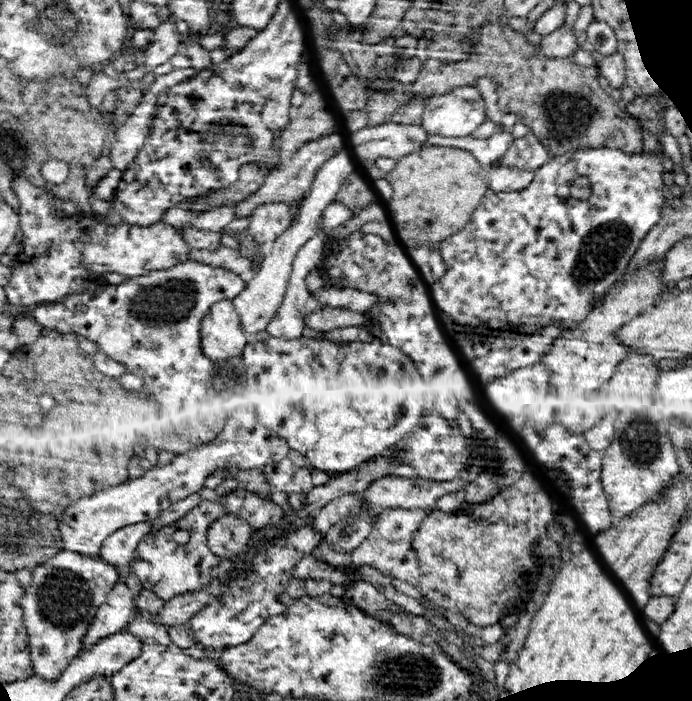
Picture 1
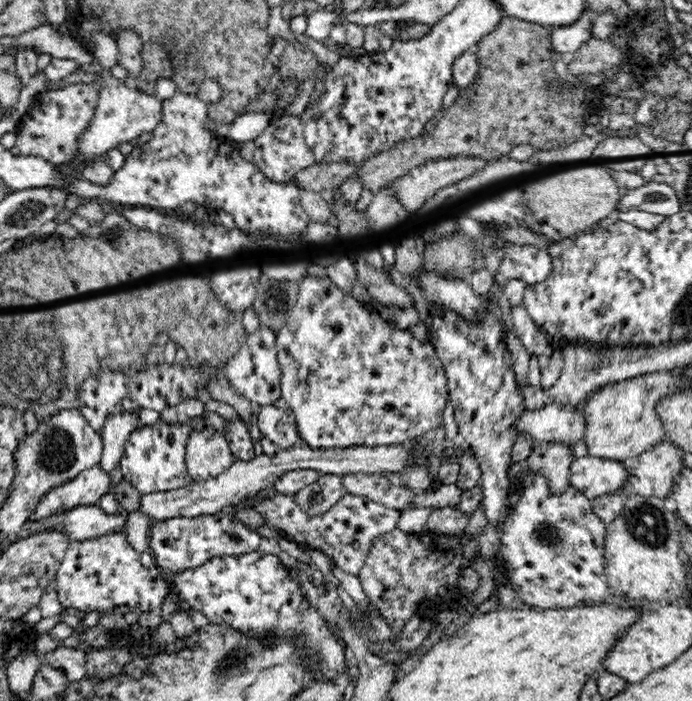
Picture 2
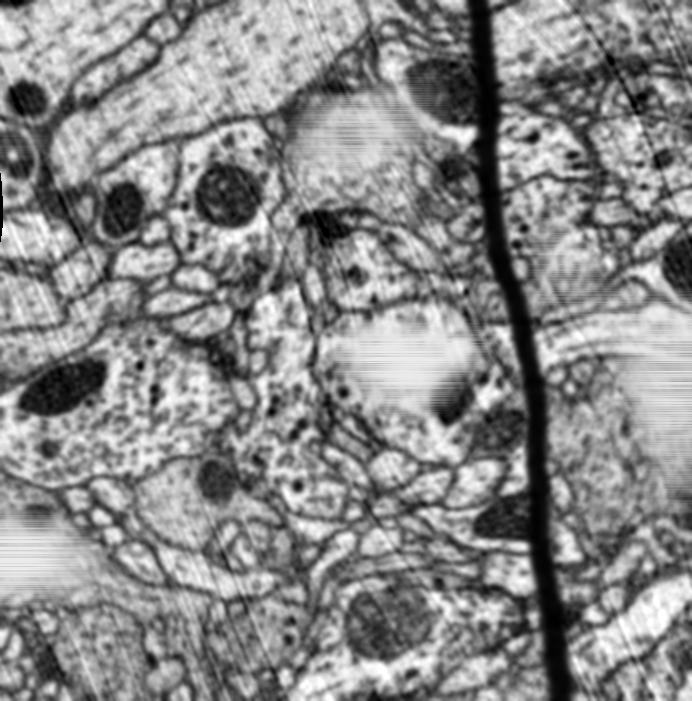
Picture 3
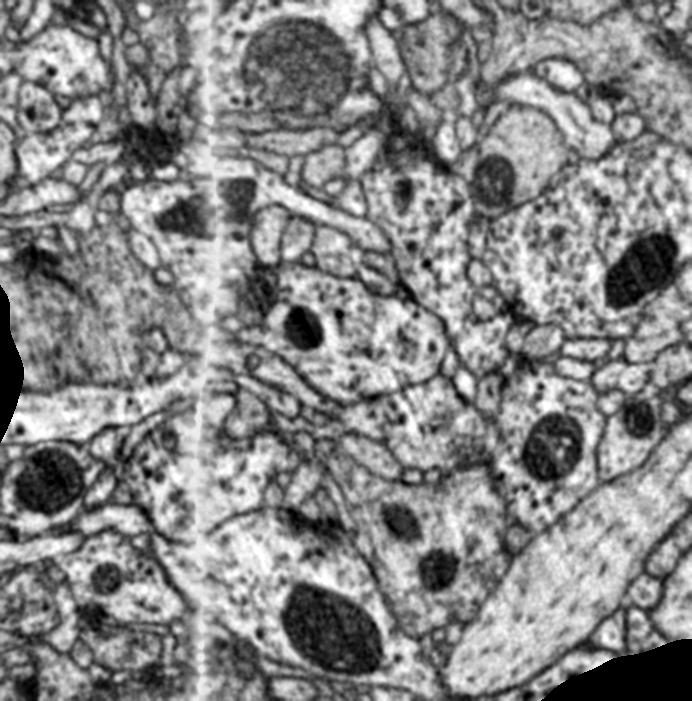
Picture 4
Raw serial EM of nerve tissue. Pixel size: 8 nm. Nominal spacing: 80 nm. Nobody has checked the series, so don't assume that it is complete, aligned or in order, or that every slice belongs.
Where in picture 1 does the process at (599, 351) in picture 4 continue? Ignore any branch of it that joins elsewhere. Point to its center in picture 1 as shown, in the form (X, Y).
(533, 382)

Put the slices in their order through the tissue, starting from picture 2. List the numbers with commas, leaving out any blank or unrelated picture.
2, 1, 3, 4

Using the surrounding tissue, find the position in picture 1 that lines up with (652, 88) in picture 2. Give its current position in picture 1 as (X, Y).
(457, 15)

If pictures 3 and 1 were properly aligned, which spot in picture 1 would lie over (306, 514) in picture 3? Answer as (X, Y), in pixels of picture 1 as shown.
(342, 228)

